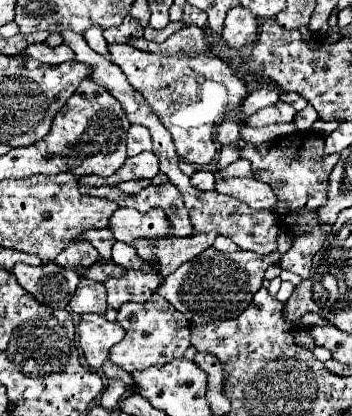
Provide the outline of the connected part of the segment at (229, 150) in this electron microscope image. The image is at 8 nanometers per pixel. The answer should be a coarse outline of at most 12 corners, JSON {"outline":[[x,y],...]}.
{"outline":[[234,146],[220,150],[214,160],[214,170],[238,160]]}

